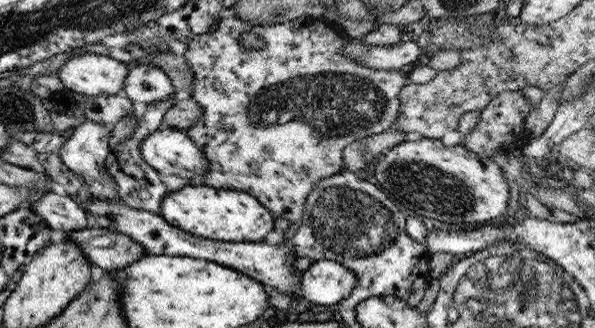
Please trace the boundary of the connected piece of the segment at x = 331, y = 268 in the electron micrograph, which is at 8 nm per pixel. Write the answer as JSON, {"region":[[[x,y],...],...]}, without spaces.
{"region":[[[318,260],[302,272],[299,285],[300,299],[314,305],[336,305],[348,297],[357,286],[357,275],[334,260]]]}

